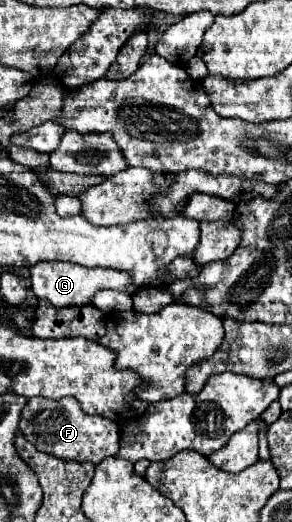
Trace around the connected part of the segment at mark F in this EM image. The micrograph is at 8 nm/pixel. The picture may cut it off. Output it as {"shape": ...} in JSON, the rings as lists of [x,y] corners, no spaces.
{"shape":[[[29,398],[23,412],[19,430],[37,450],[53,454],[65,462],[93,462],[99,464],[107,456],[119,452],[119,426],[101,416],[87,416],[75,398]]]}

